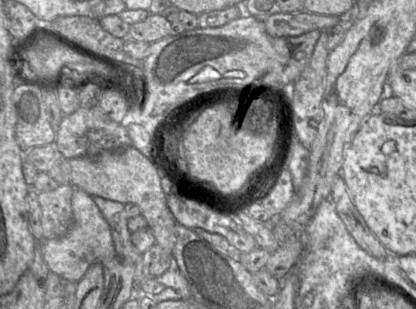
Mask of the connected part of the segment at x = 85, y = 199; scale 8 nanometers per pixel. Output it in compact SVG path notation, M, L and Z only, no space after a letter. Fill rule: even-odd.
M79 187L73 189L72 211L73 224L64 236L38 242L41 245L43 259L50 272L77 283L93 263L108 263L115 259L116 249L108 222L92 196Z

